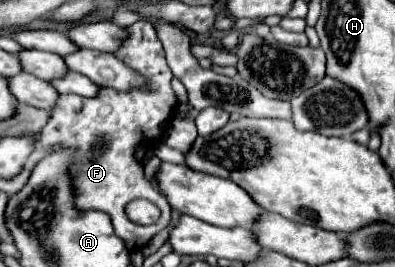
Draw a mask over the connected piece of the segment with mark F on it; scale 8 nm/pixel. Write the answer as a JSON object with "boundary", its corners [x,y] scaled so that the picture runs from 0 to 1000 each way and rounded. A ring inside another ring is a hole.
{"boundary":[[[347,79],[316,101],[322,139],[306,176],[286,199],[322,251],[367,288],[372,326],[332,341],[291,341],[281,326],[256,326],[246,363],[205,356],[149,356],[144,386],[129,401],[119,468],[104,483],[109,543],[154,536],[159,551],[190,551],[185,596],[185,685],[190,685],[190,760],[195,783],[251,783],[266,790],[291,850],[291,873],[316,895],[327,933],[367,925],[387,880],[418,858],[433,828],[433,775],[418,760],[413,730],[392,715],[382,678],[367,663],[357,610],[342,596],[342,551],[352,536],[397,536],[408,528],[413,491],[438,431],[448,393],[443,348],[433,333],[433,258],[423,251],[413,161],[397,139],[397,116],[377,79]],[[342,745],[372,745],[392,760],[408,790],[408,813],[387,843],[337,835],[316,783],[322,760]]]}

